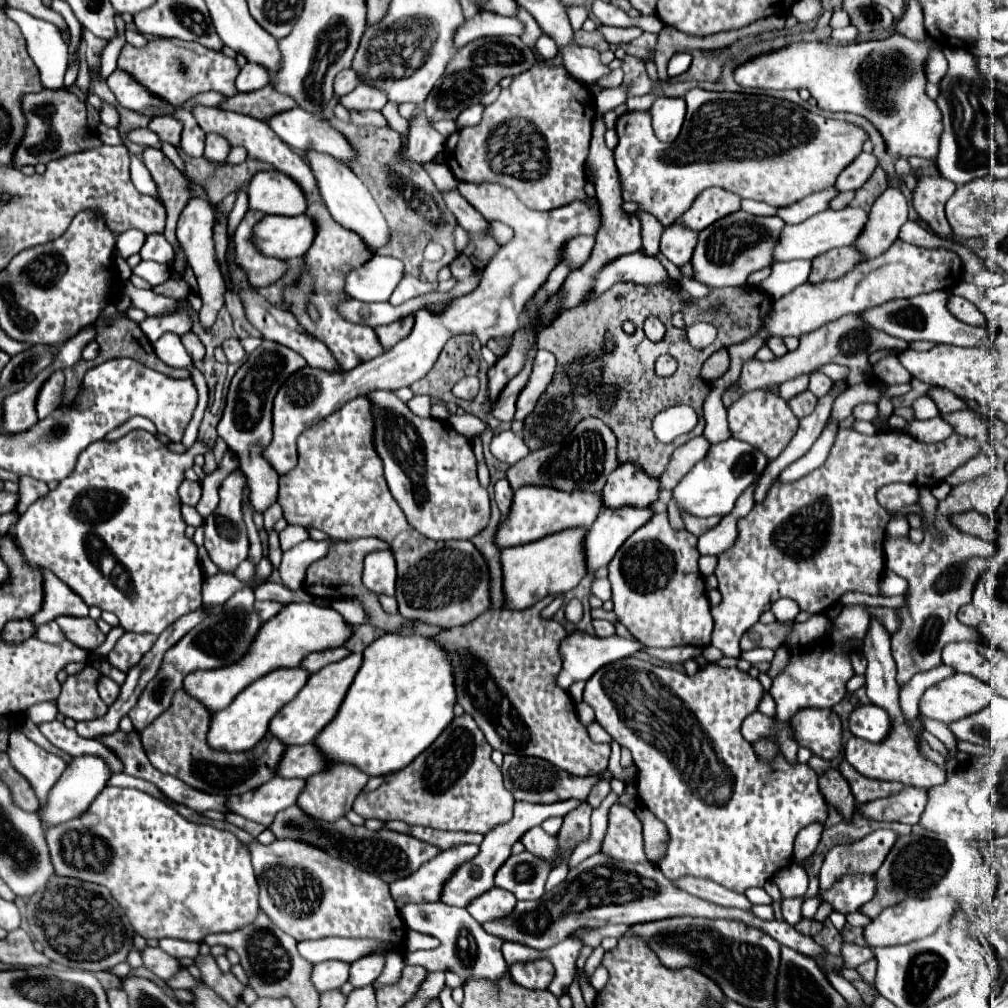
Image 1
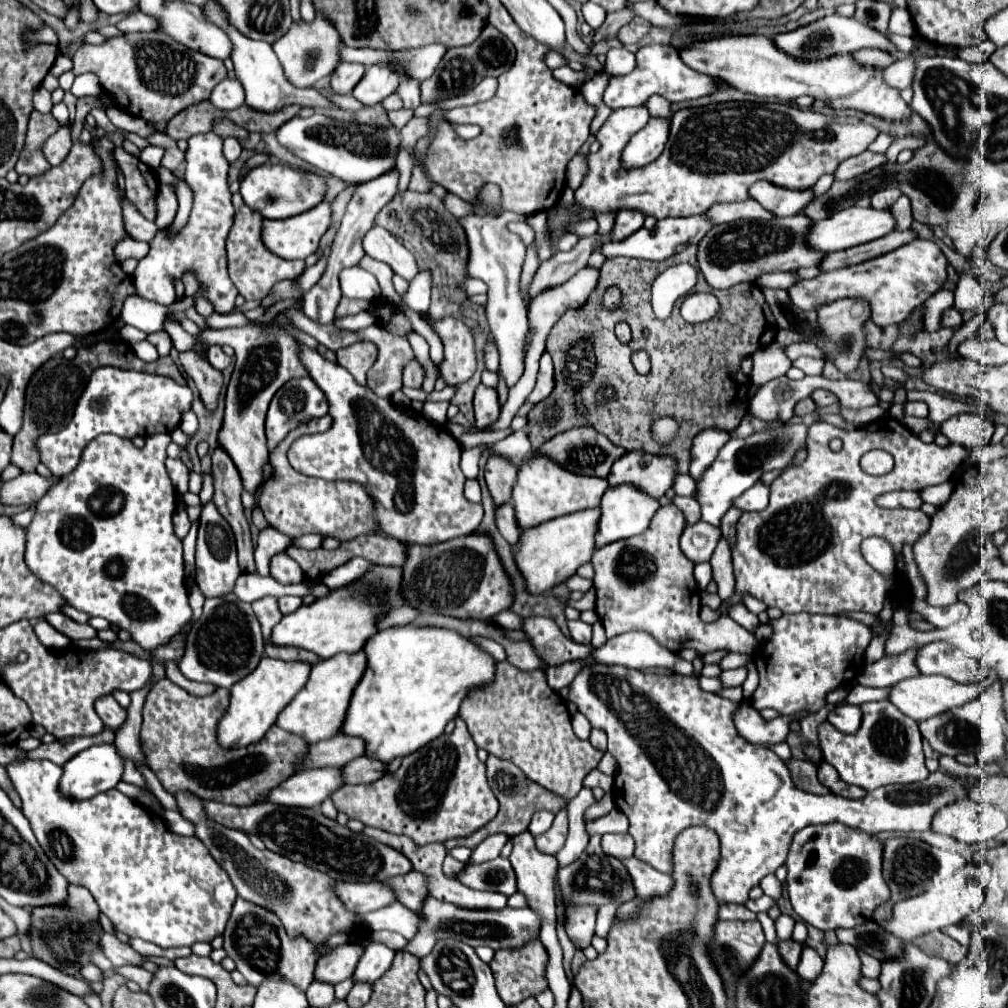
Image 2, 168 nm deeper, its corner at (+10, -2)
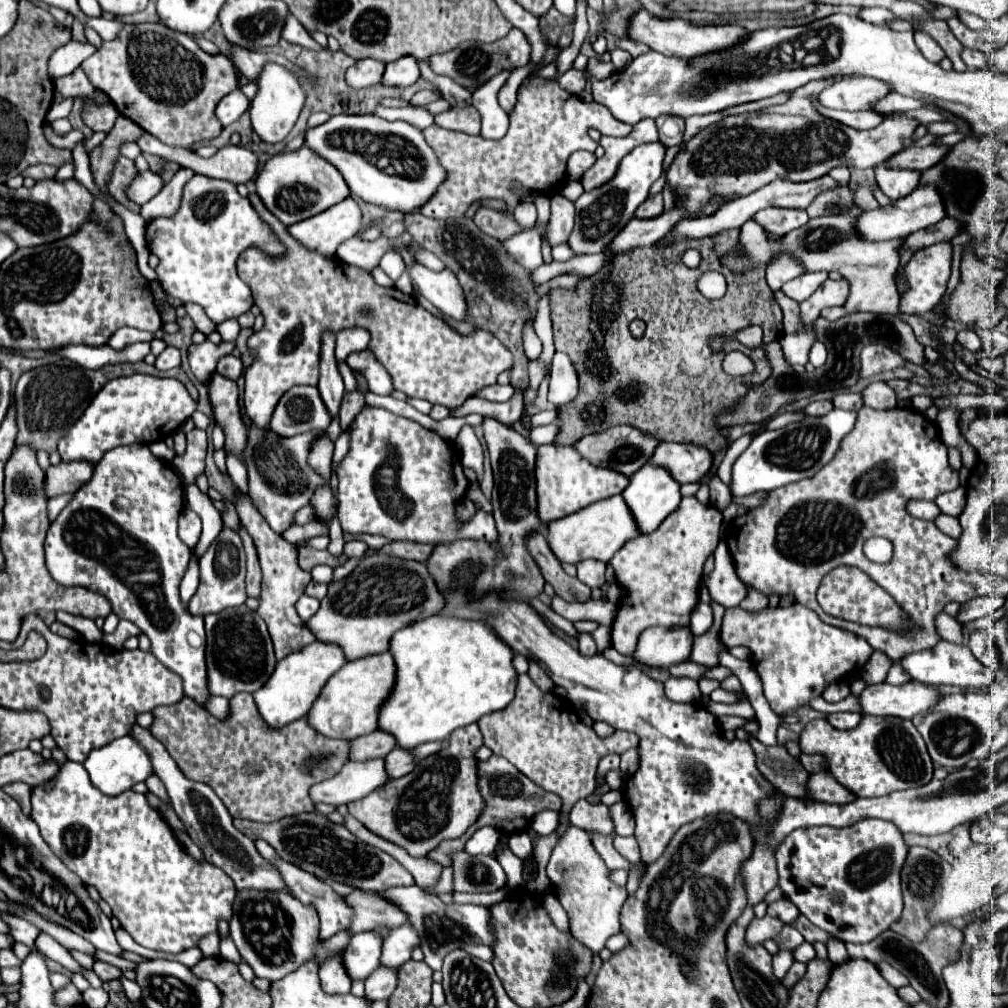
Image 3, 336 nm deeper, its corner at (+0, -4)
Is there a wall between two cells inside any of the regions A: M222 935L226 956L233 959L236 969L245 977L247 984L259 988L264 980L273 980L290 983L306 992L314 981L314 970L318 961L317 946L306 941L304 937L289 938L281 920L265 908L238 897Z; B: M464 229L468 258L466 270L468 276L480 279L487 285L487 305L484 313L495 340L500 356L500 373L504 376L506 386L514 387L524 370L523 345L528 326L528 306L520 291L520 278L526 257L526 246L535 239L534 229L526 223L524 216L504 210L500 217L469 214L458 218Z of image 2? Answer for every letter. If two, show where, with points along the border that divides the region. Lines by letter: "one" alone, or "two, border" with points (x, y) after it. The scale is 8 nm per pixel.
A: one
B: two, border (524, 218), (522, 221), (510, 221), (506, 228), (516, 234), (526, 245)

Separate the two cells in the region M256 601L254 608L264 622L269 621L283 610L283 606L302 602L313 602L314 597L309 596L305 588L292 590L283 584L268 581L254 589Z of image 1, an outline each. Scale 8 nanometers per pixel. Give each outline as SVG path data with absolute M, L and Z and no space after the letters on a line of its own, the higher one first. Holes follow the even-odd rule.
M268 581L257 589L254 589L254 595L258 601L271 600L283 606L313 602L314 600L314 597L309 596L309 593L305 591L305 588L292 590L285 588L283 584L280 585L280 583L274 583L273 581Z
M256 600L254 603L254 608L261 619L263 619L264 622L267 622L283 610L283 605L280 605L277 602L273 602L271 600Z

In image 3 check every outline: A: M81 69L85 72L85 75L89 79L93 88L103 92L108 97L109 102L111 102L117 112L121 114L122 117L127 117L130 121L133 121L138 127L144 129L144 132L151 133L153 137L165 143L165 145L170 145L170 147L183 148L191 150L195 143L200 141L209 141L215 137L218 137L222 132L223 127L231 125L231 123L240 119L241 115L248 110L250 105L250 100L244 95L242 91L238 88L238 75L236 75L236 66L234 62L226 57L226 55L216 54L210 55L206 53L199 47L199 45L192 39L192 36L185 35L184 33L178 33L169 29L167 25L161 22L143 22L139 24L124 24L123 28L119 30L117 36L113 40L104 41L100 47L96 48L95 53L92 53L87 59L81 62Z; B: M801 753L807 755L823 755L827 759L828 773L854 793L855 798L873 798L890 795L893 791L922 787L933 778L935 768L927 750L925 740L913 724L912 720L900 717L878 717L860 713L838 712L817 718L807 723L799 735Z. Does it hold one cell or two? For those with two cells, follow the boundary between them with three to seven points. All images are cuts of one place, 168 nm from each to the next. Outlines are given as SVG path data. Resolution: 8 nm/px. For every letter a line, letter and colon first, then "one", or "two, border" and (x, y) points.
A: two, border (238, 88), (229, 92), (214, 108), (214, 114), (223, 126)
B: two, border (862, 716), (859, 723), (850, 729), (834, 728), (826, 718)

